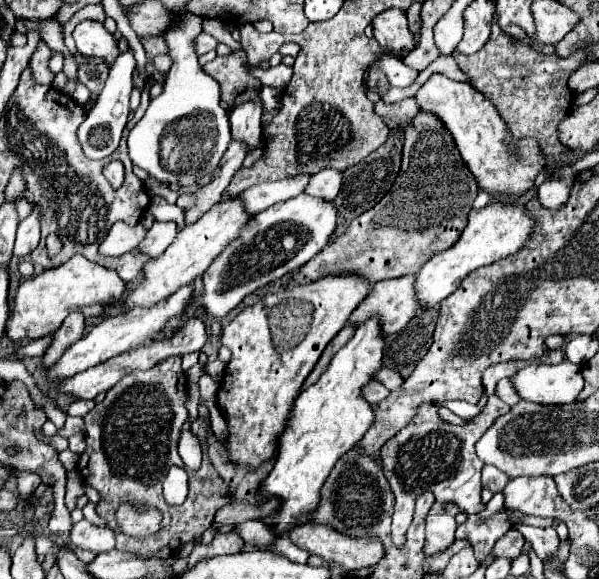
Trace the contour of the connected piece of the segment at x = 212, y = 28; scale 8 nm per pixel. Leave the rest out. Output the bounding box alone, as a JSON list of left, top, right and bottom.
[204,18,240,50]

